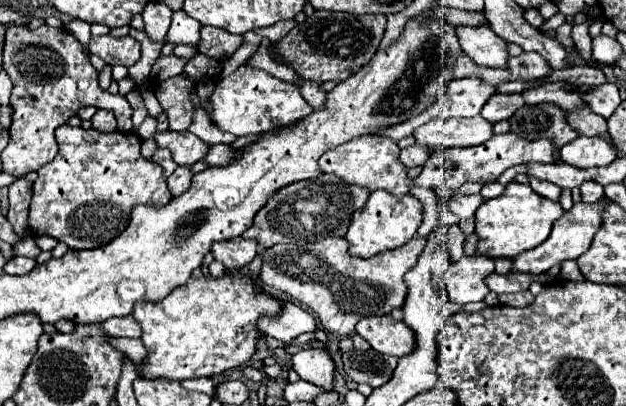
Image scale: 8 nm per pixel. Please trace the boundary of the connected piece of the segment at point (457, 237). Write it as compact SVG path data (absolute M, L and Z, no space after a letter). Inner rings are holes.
M453 224L445 232L445 248L447 248L453 262L457 262L463 256L463 232L461 232L461 228L457 224Z

